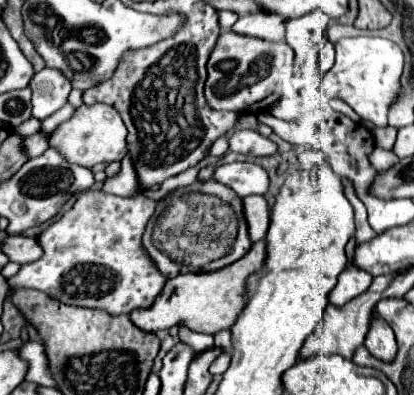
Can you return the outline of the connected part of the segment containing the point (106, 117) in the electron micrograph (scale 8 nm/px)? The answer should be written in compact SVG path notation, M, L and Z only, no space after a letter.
M83 104L81 108L77 108L71 120L63 122L51 134L49 144L55 146L69 162L85 166L85 168L93 168L95 164L101 164L101 162L121 160L121 156L127 154L125 136L127 136L127 128L121 116L117 116L117 110L109 108L107 104L93 104L93 106Z

